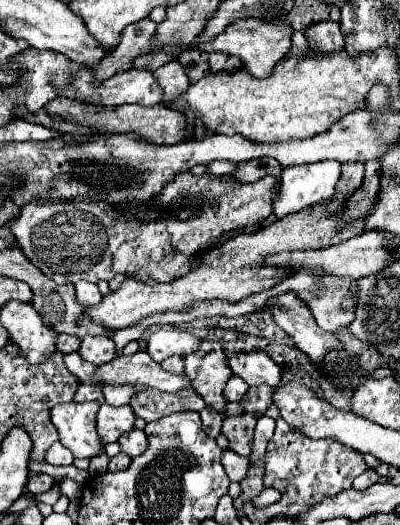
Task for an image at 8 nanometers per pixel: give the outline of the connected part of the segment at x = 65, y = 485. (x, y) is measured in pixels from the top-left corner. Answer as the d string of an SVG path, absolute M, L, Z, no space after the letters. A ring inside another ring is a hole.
M63 479L63 481L59 483L59 487L61 487L61 493L63 493L65 497L69 497L71 507L77 507L77 505L79 505L81 485L79 485L79 483L75 483L75 481L71 481L71 479Z

